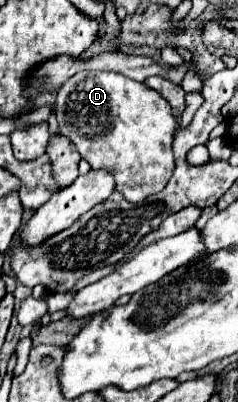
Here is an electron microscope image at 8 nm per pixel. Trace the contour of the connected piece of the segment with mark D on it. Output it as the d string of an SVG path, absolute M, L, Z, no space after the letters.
M80 71L62 85L56 99L56 117L60 135L76 145L80 157L88 161L92 169L106 169L114 173L114 191L122 193L126 201L144 201L146 197L160 193L166 187L166 181L170 181L174 171L172 139L178 123L168 101L144 83L114 71Z

